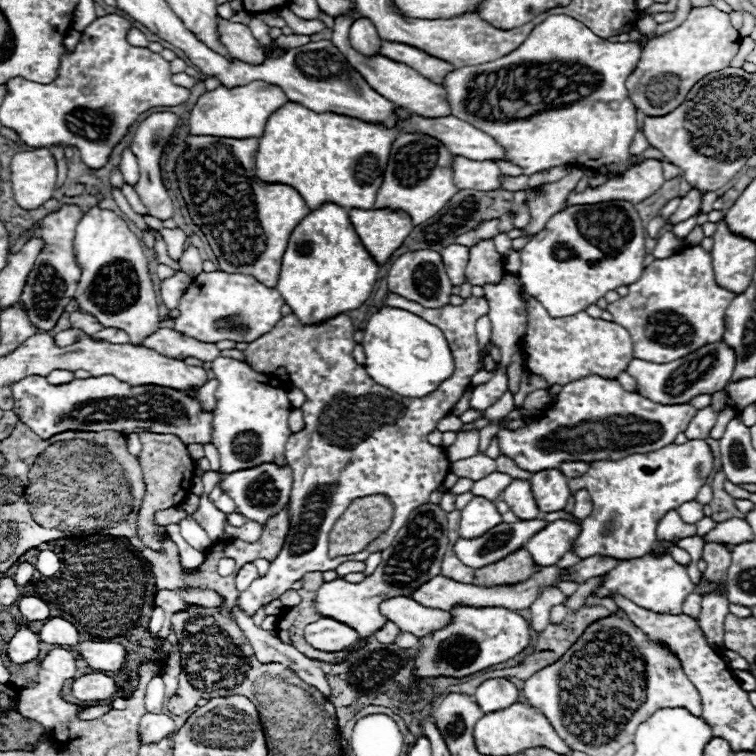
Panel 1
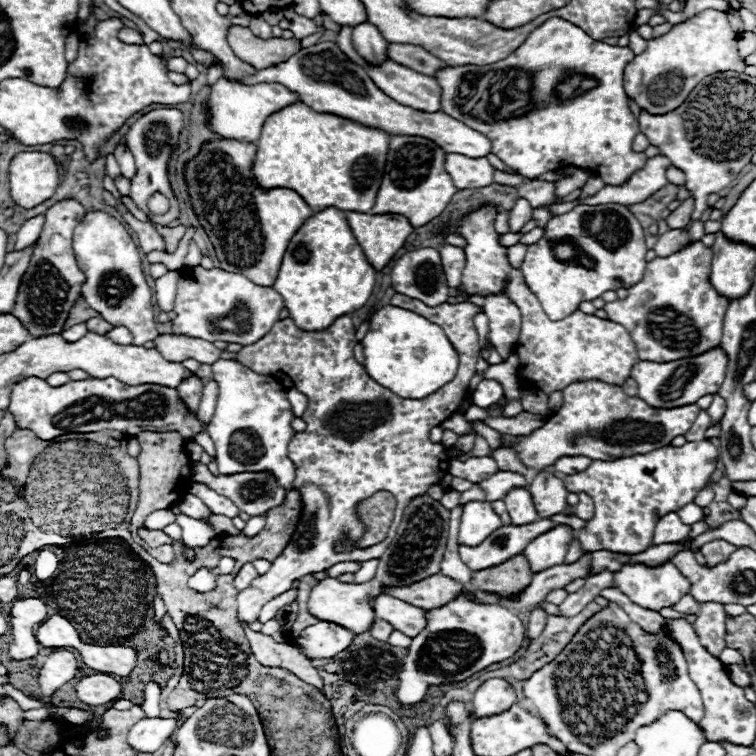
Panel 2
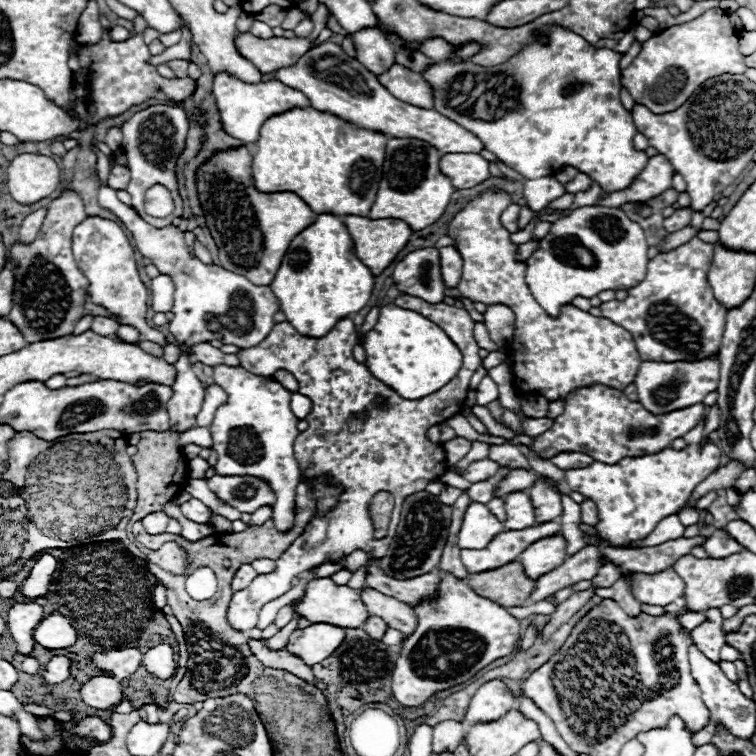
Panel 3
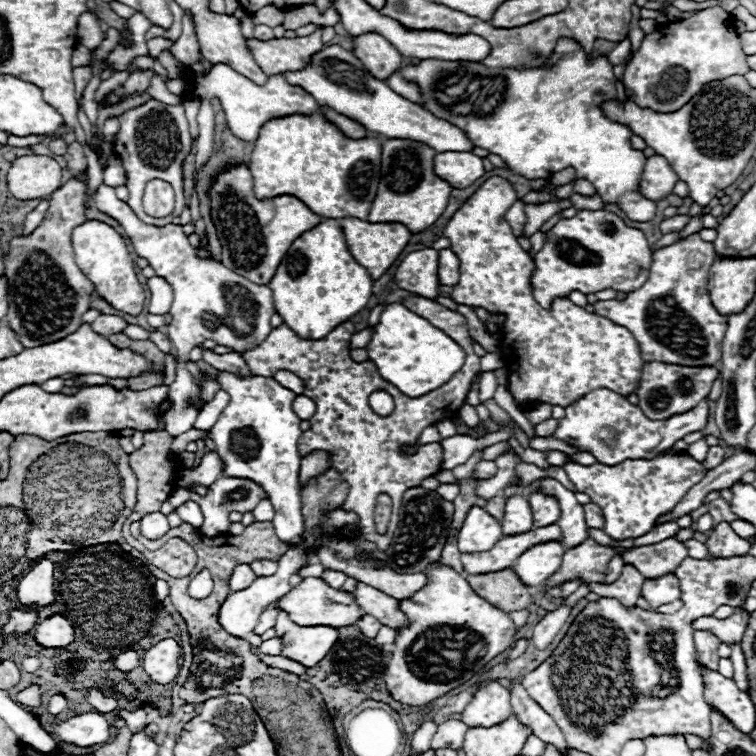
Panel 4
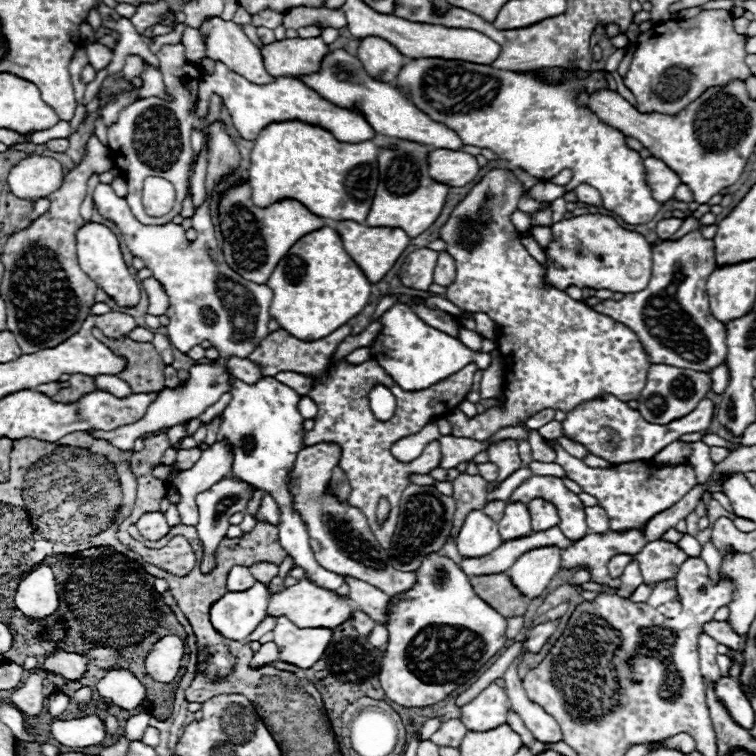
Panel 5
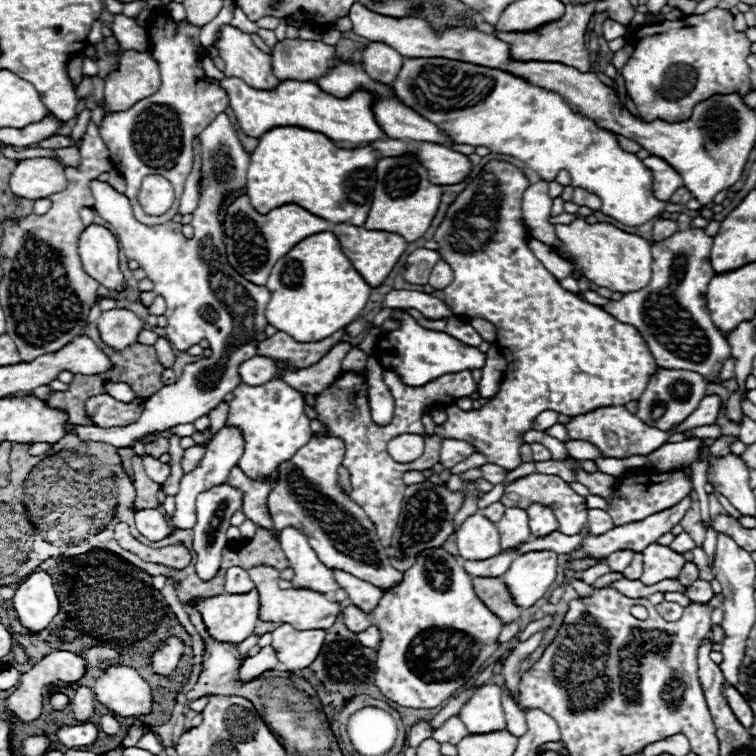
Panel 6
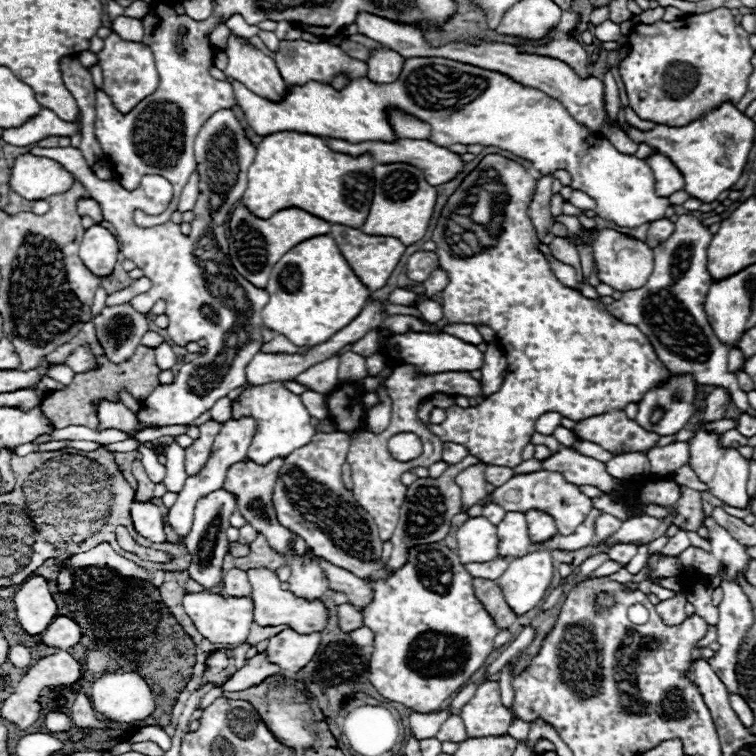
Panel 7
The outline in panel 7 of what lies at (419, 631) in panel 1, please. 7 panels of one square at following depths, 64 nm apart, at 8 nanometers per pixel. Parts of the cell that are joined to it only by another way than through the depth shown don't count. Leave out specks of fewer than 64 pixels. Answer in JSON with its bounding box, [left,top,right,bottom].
[316,558,372,608]

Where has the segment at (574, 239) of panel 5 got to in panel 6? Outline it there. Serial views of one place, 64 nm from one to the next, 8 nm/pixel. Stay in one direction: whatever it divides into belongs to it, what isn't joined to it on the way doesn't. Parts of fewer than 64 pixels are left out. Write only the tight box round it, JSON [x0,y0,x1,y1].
[556,218,652,292]

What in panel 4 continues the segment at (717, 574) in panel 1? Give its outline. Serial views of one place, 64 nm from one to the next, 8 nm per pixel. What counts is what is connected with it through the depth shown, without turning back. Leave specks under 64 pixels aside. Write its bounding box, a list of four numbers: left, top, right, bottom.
[706,522,750,558]

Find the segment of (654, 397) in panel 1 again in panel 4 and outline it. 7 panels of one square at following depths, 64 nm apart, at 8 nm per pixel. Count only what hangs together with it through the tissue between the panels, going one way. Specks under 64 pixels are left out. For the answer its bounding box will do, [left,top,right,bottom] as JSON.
[638,362,718,420]

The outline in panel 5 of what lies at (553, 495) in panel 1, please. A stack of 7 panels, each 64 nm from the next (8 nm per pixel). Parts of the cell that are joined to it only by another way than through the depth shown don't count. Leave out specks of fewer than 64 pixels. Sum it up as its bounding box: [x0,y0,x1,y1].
[528,498,558,532]

